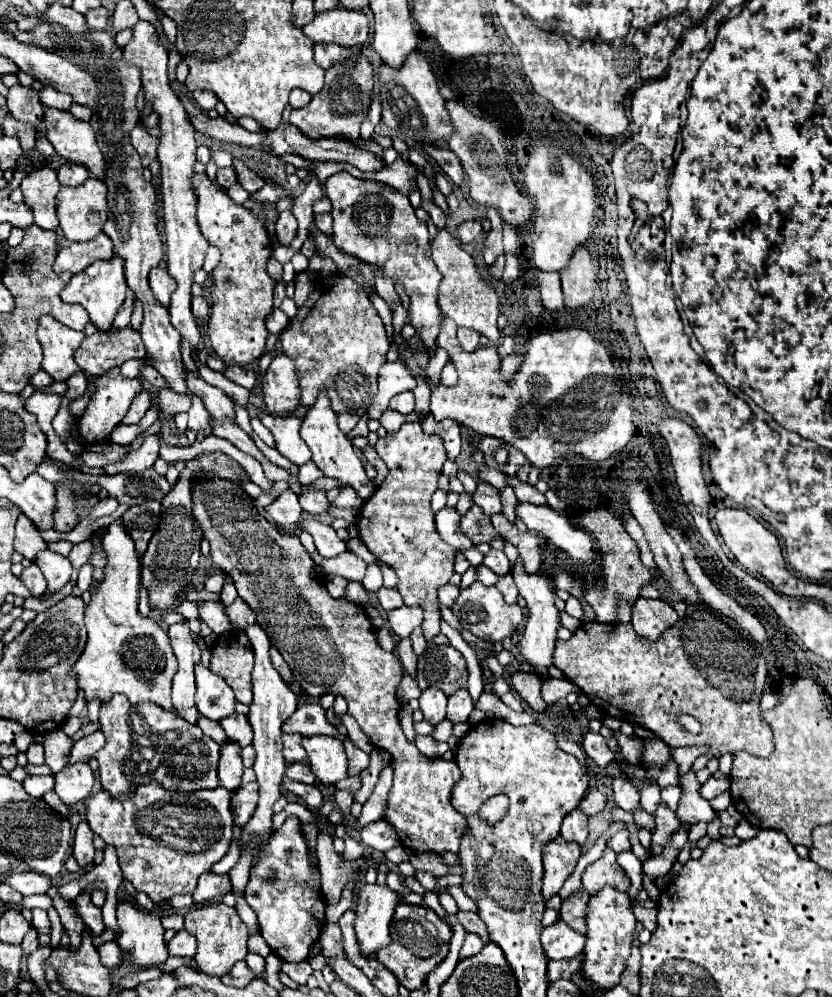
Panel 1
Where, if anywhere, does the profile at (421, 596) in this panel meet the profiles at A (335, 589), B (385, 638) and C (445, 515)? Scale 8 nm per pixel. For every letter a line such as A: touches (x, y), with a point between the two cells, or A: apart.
A: apart
B: apart
C: touches (439, 535)

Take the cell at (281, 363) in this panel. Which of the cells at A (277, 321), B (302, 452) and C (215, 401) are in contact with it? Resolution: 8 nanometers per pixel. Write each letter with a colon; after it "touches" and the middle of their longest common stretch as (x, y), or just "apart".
A: apart
B: touches (280, 415)
C: apart

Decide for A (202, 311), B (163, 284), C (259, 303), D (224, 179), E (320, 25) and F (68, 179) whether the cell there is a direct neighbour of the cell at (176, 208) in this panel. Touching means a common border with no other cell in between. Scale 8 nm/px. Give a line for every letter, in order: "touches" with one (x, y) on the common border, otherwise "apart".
A: touches (191, 310)
B: touches (175, 288)
C: touches (196, 211)
D: apart
E: apart
F: apart

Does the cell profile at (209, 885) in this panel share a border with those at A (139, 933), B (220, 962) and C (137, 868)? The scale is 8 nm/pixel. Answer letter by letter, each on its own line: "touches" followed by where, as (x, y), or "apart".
A: apart
B: touches (207, 902)
C: touches (199, 878)

